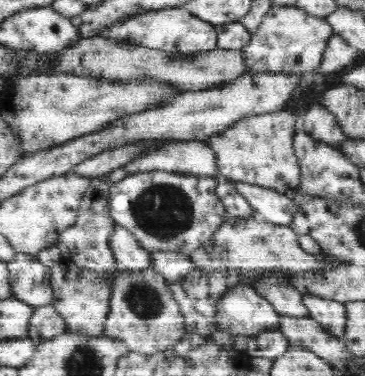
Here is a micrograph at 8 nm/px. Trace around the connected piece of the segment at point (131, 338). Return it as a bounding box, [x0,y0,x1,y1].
[104,269,186,356]

